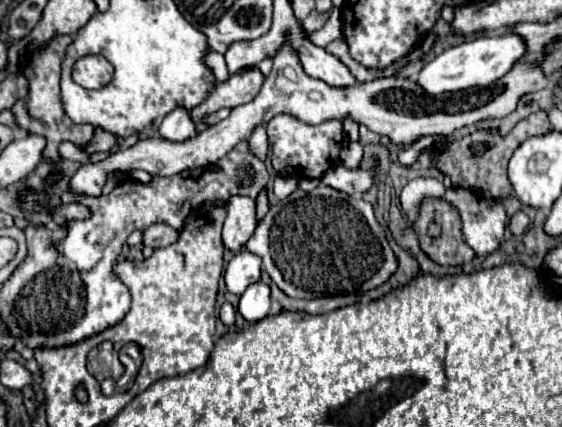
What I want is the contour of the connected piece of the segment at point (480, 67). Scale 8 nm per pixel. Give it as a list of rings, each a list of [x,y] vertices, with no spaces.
[[[513,31],[495,37],[477,37],[473,41],[465,41],[461,45],[449,47],[441,55],[425,63],[417,83],[431,95],[439,95],[443,91],[461,91],[469,87],[487,87],[489,83],[509,73],[513,65],[525,55],[527,55],[527,43],[525,39],[521,39],[521,35]]]

